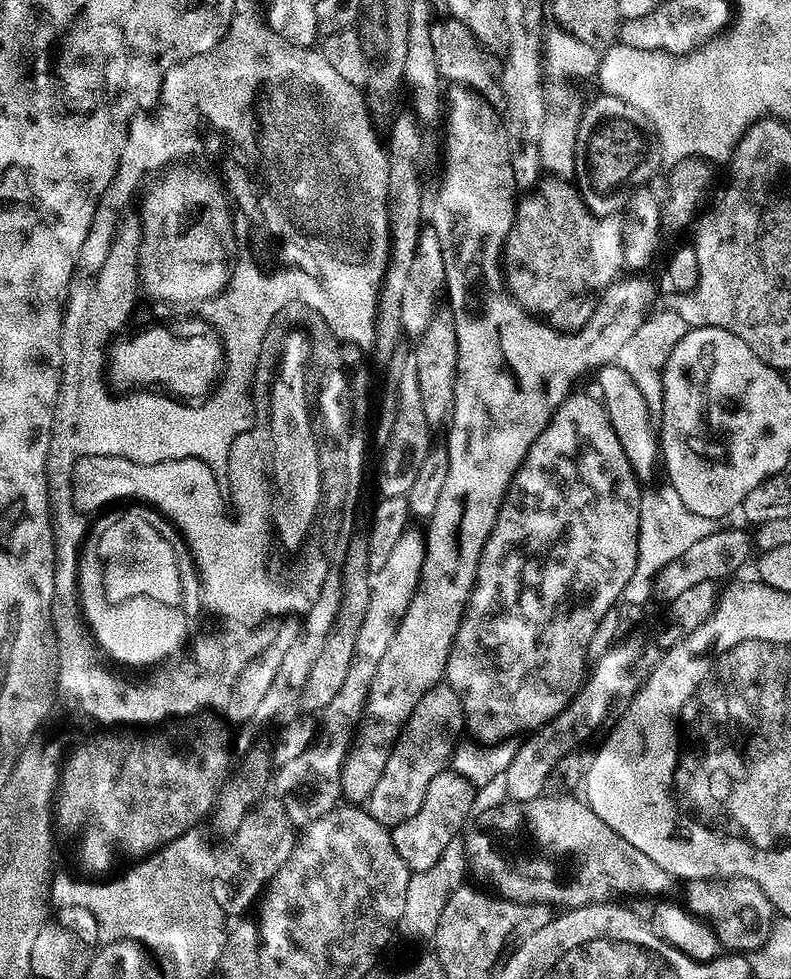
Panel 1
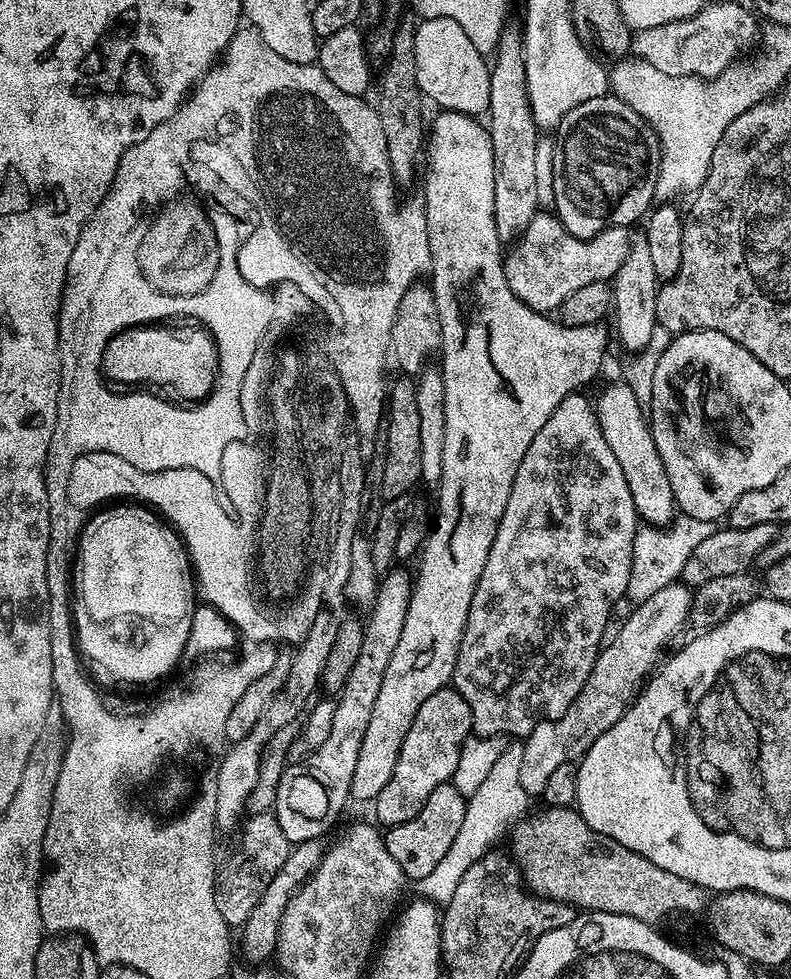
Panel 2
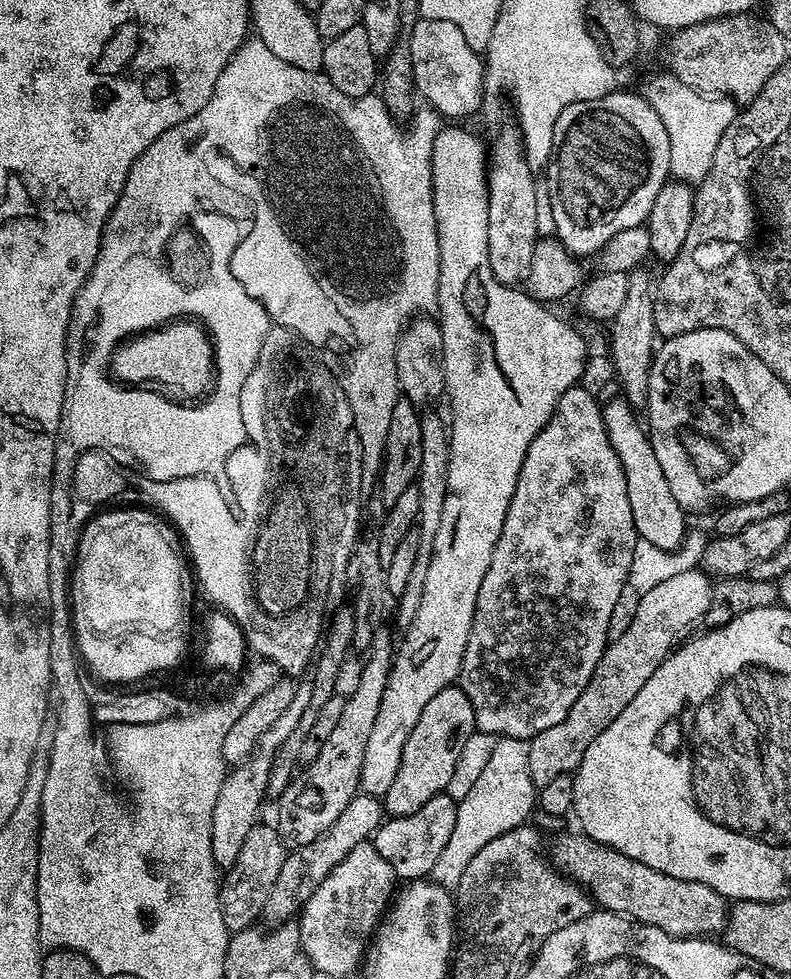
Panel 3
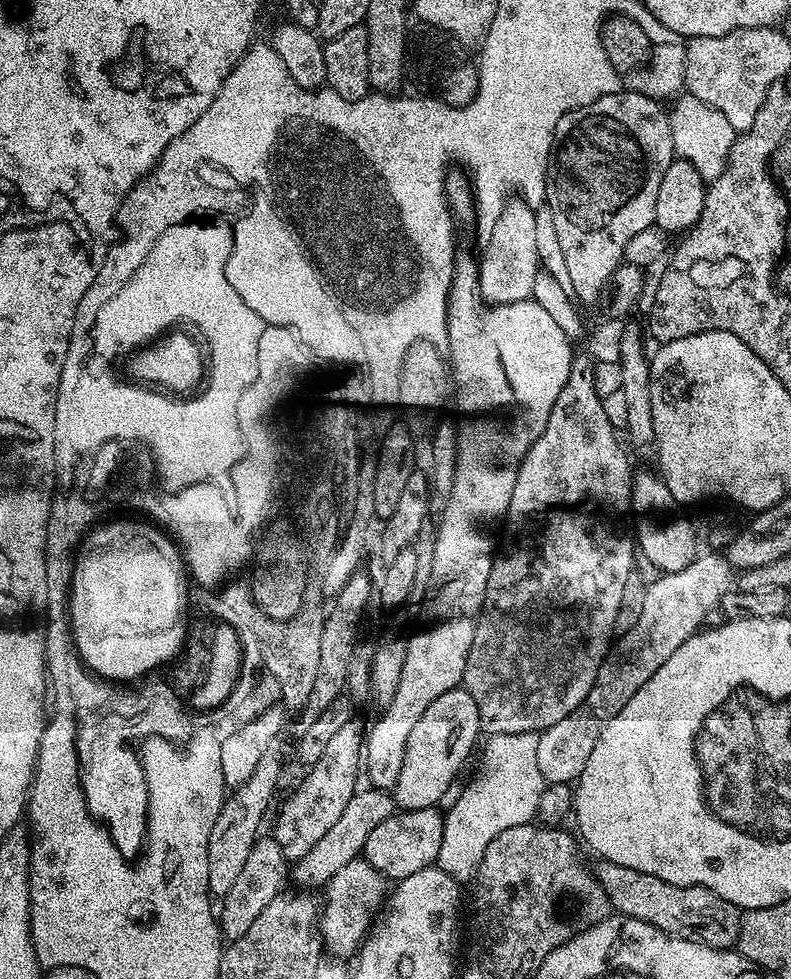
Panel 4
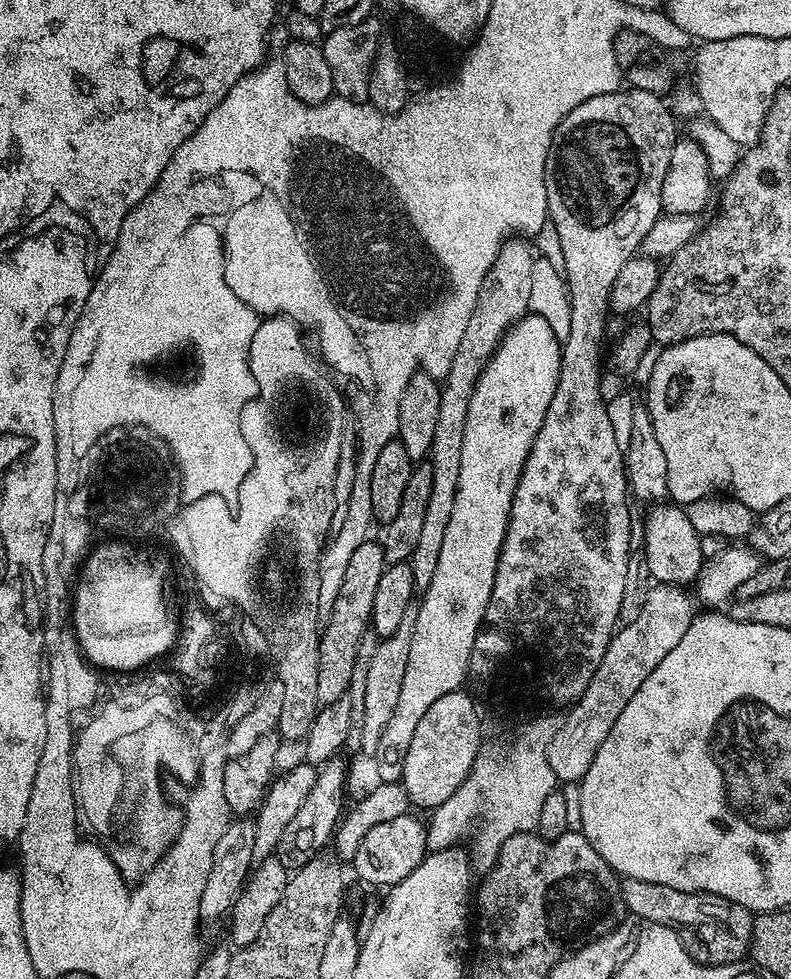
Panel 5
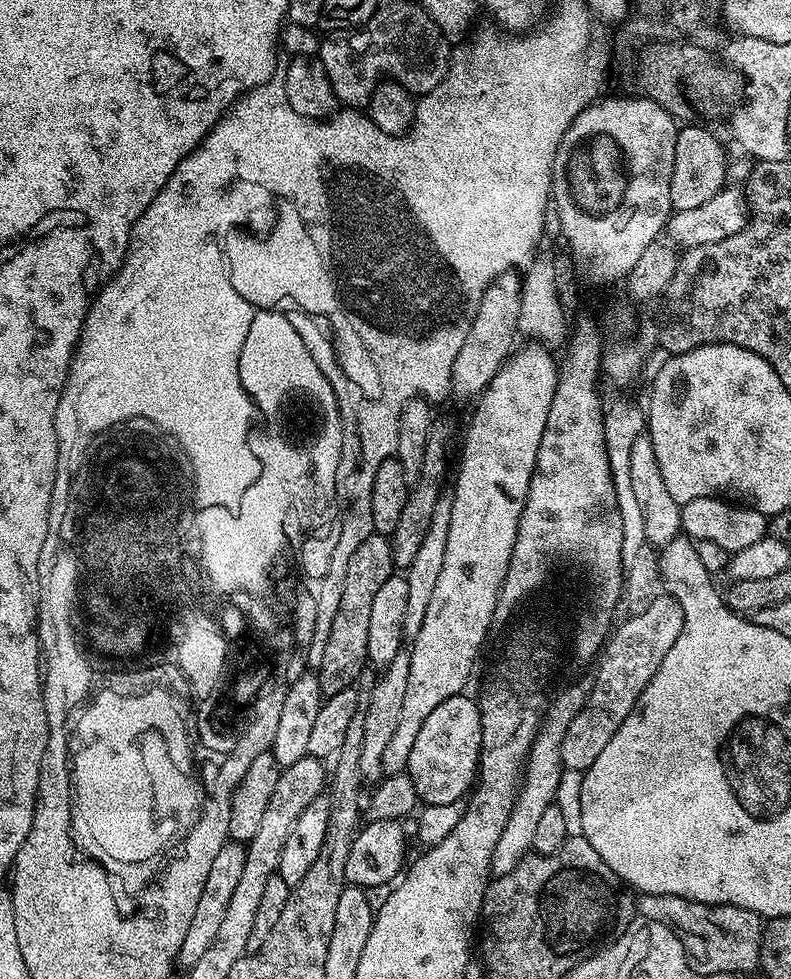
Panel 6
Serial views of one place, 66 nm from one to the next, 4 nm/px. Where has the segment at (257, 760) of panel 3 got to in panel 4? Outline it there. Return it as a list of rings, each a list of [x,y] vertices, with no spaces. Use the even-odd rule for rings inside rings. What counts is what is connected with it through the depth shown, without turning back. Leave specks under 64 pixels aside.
[[[279,743],[266,746],[266,754],[262,754],[258,766],[254,766],[254,774],[250,774],[247,782],[225,799],[218,814],[209,842],[209,890],[213,897],[224,897],[230,886],[234,886],[242,866],[246,866],[246,858],[250,858],[250,850],[258,839],[256,831],[268,812],[268,799],[280,784],[280,747]]]

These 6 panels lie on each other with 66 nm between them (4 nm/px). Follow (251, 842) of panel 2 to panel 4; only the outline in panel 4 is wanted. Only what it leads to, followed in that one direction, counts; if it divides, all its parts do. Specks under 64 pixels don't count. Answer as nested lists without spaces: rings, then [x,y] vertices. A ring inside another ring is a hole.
[[[257,839],[255,846],[250,850],[250,858],[246,858],[246,866],[242,866],[242,871],[234,881],[234,886],[230,886],[230,890],[222,898],[221,904],[224,905],[221,908],[219,905],[218,923],[221,933],[229,941],[242,938],[242,934],[250,930],[254,918],[258,918],[258,914],[262,914],[262,910],[266,910],[266,906],[270,906],[270,902],[274,902],[274,898],[285,891],[284,879],[286,882],[289,876],[289,861],[285,860],[275,839]]]

